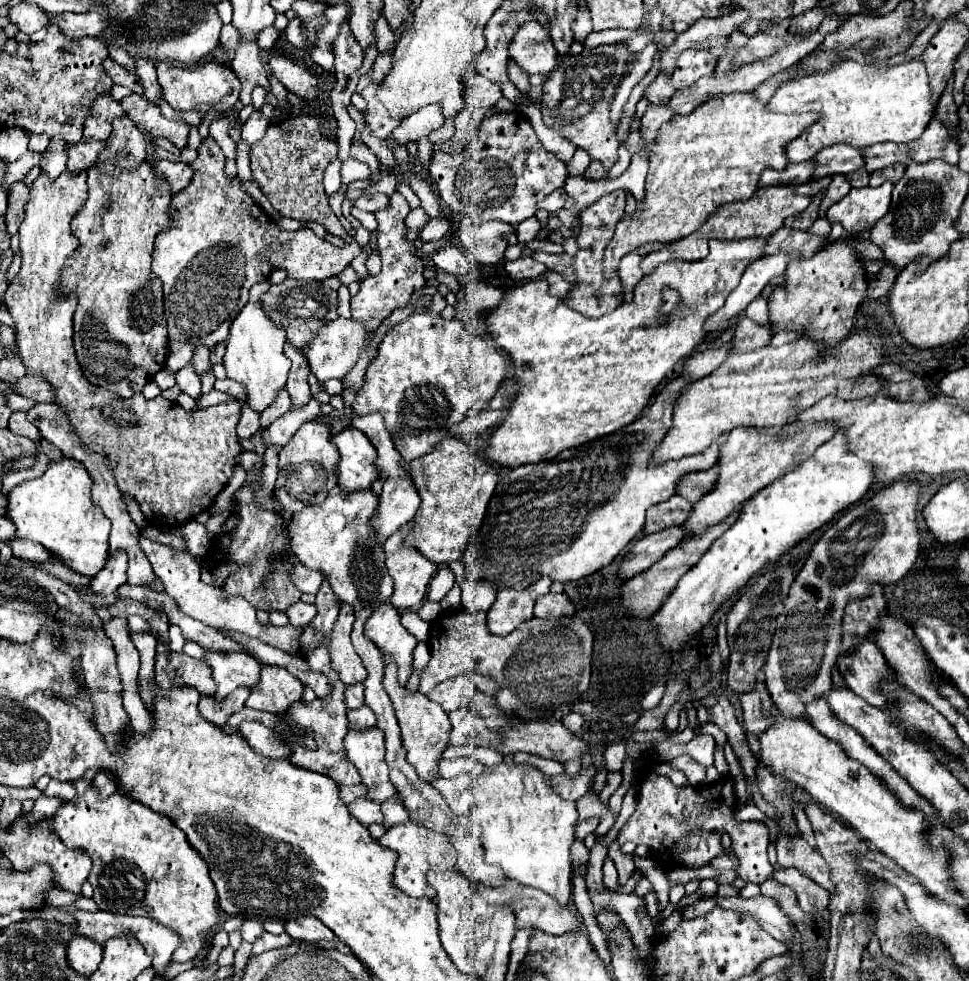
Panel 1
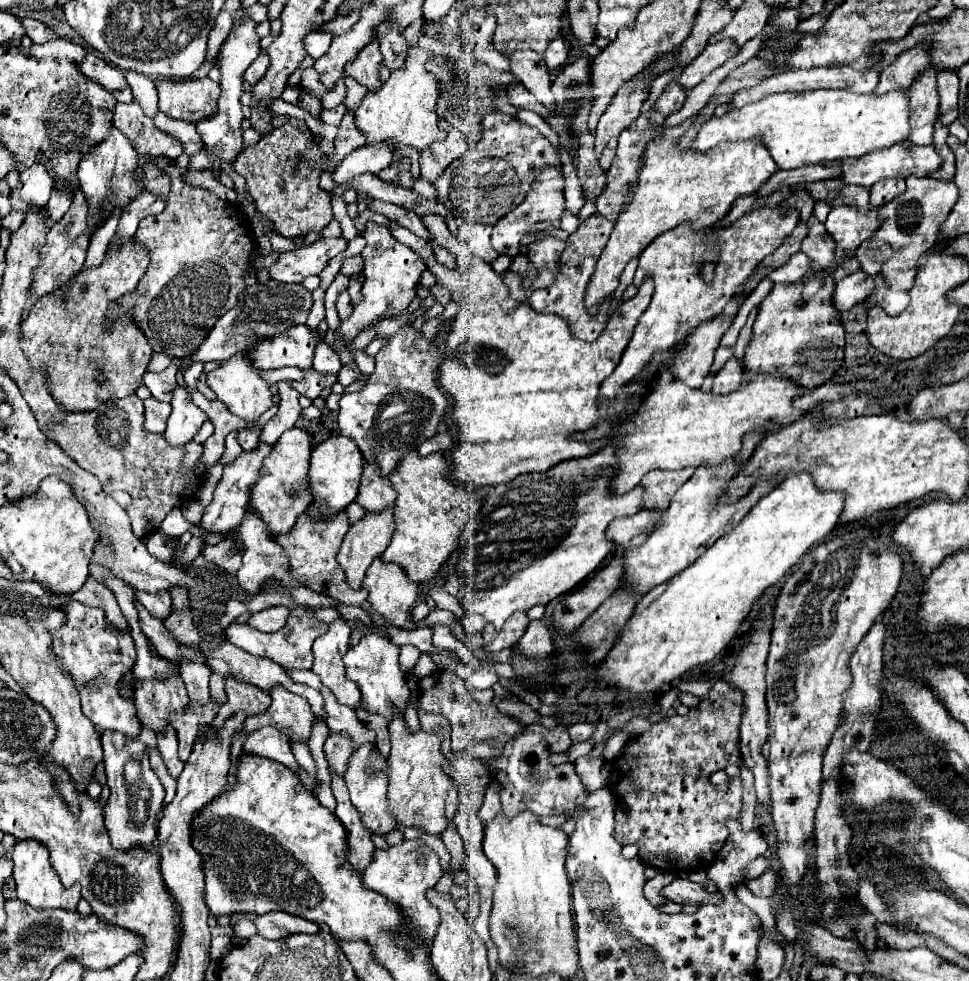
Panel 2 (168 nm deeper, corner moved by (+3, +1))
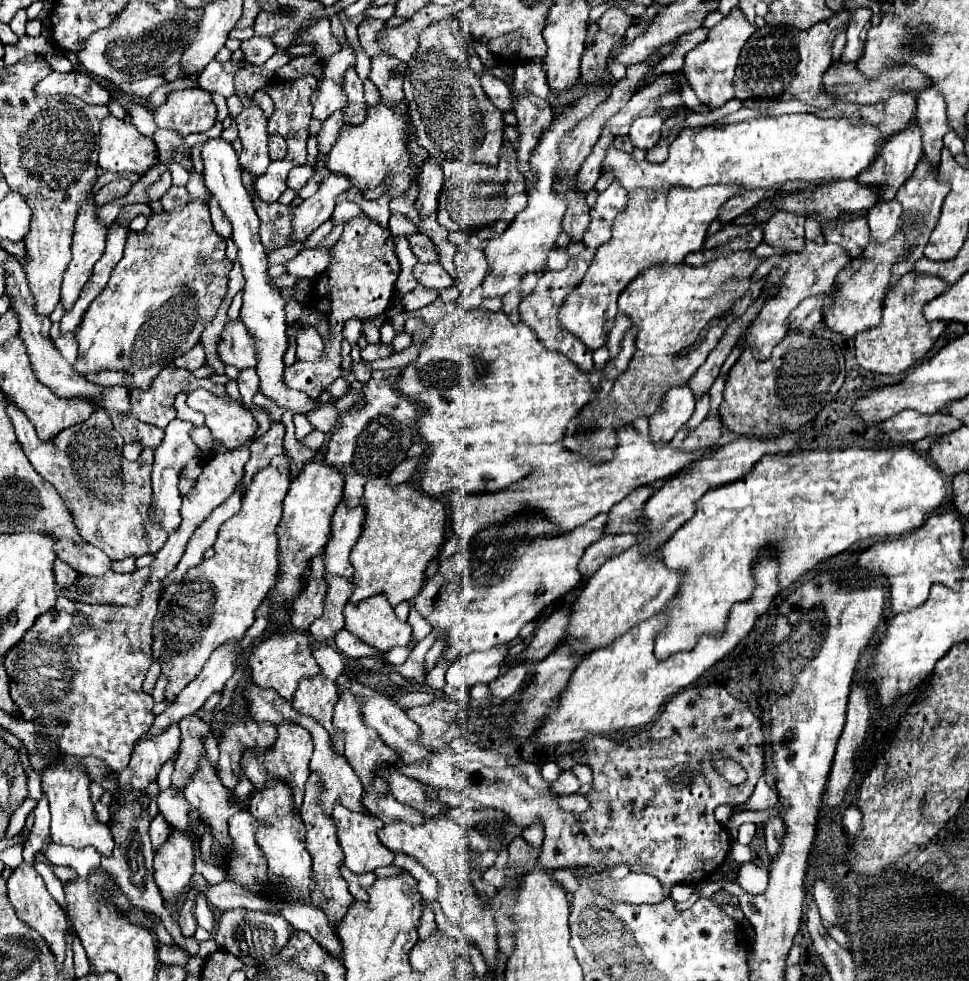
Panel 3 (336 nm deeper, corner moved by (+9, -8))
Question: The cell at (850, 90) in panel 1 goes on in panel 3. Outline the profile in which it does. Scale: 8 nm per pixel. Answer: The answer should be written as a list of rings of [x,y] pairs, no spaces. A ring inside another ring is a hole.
[[[812,112],[760,116],[734,124],[712,124],[700,128],[684,128],[670,146],[670,156],[662,164],[634,160],[632,154],[608,148],[602,172],[612,170],[626,190],[640,186],[690,186],[730,182],[744,188],[778,188],[786,180],[802,180],[810,184],[856,178],[870,166],[884,142],[876,124],[864,118],[820,118]]]

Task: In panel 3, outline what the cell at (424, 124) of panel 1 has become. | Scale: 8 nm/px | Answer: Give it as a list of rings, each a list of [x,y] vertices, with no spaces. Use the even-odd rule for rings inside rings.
[[[330,174],[318,188],[318,192],[306,198],[294,208],[294,240],[304,242],[320,224],[324,224],[336,206],[336,198],[350,188],[350,182],[342,174]]]

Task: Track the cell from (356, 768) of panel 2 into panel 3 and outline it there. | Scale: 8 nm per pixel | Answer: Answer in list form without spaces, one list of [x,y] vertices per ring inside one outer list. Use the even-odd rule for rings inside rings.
[[[340,798],[338,802],[334,802],[334,812],[332,812],[336,824],[338,824],[338,840],[340,840],[340,846],[344,850],[344,864],[356,872],[356,874],[362,874],[362,872],[372,872],[376,870],[378,866],[388,866],[392,864],[394,860],[394,854],[390,854],[390,850],[386,850],[386,846],[382,846],[382,842],[378,840],[378,828],[384,824],[378,816],[370,816],[368,812],[352,812],[348,810],[346,806],[342,806]]]

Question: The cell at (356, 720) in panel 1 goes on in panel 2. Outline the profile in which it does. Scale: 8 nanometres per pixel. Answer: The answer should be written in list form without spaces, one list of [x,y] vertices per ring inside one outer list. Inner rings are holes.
[[[332,733],[324,743],[324,755],[330,769],[338,775],[344,775],[344,769],[348,767],[348,759],[352,755],[352,741],[348,741],[348,737],[340,737],[340,733]]]

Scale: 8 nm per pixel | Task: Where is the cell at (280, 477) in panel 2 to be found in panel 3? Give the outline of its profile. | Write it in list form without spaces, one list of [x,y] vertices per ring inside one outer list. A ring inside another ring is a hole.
[[[280,454],[266,466],[266,470],[260,470],[254,474],[254,482],[246,488],[242,496],[242,508],[236,516],[226,520],[220,526],[218,538],[214,542],[216,554],[210,560],[202,560],[198,566],[188,570],[184,576],[184,582],[170,584],[158,602],[158,618],[154,620],[154,660],[162,664],[162,672],[168,676],[170,684],[166,688],[166,700],[174,700],[180,690],[192,682],[204,662],[210,658],[210,654],[222,646],[228,640],[240,640],[244,632],[254,624],[254,612],[260,606],[260,602],[266,598],[270,586],[276,582],[278,572],[278,522],[282,520],[282,500],[288,492],[292,474],[290,474],[290,460],[286,454]]]

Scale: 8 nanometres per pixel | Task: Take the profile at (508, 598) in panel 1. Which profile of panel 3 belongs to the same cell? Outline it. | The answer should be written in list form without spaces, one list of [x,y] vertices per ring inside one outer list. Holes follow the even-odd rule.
[[[502,644],[502,646],[494,646],[486,652],[474,652],[464,658],[458,658],[446,672],[444,694],[456,702],[462,702],[462,704],[468,702],[470,688],[476,682],[488,684],[500,676],[506,650],[508,650],[508,646]]]

